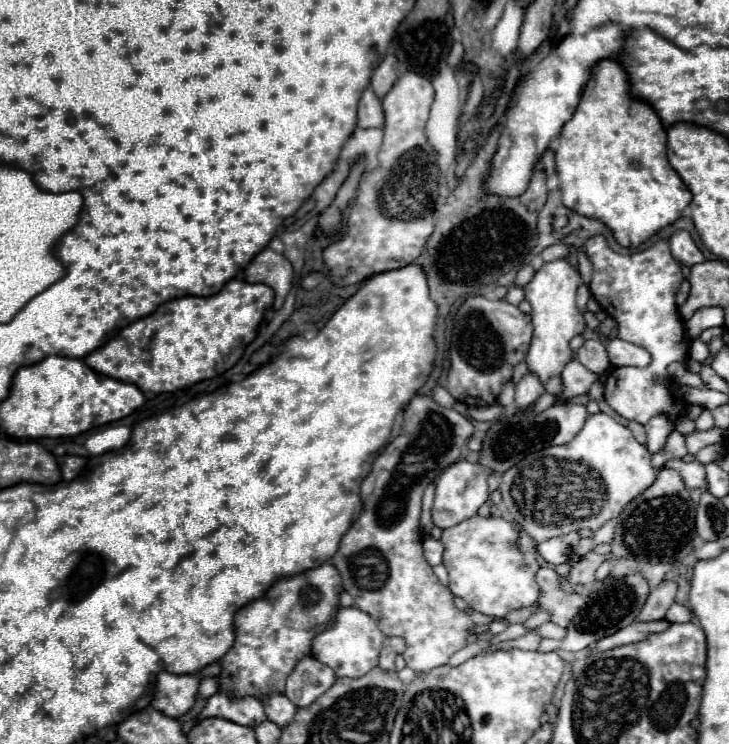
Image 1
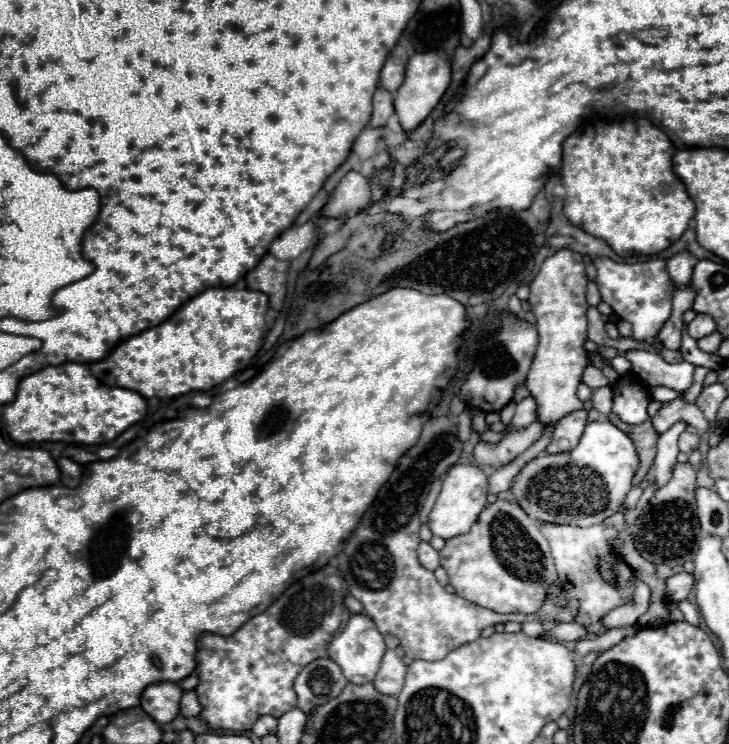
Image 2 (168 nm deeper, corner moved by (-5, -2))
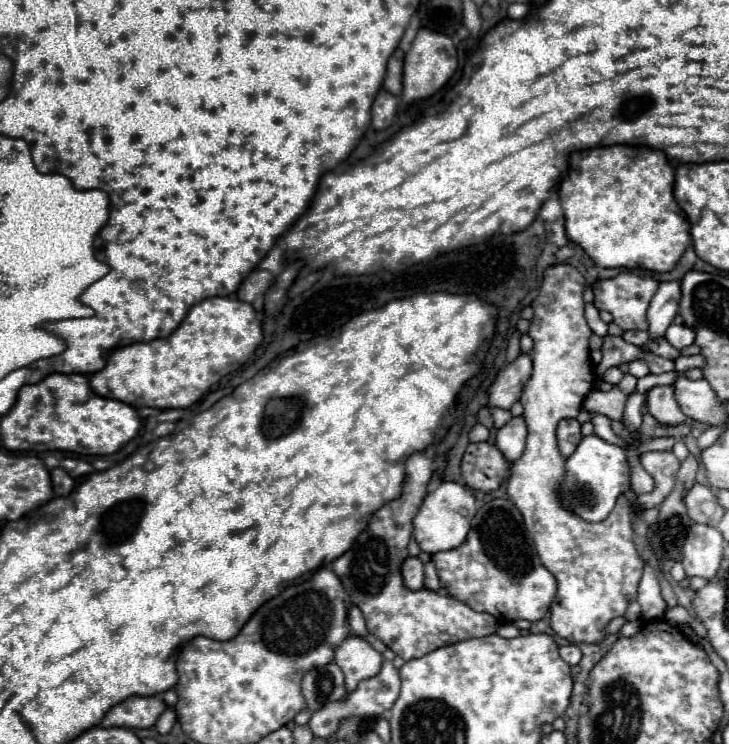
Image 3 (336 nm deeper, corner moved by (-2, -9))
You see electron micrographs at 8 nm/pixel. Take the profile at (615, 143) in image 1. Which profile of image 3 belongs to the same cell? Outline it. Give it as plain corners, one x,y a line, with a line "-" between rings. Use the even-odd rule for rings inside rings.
611,146
573,152
569,158
569,176
559,188
567,238
579,244
601,268
673,270
689,244
689,222
673,198
673,182
675,170
661,150
649,150
647,146

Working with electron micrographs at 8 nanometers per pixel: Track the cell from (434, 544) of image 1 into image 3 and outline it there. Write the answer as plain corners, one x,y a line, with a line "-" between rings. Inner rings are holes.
407,558
401,566
403,582
409,590
421,590
423,588
423,564
419,558

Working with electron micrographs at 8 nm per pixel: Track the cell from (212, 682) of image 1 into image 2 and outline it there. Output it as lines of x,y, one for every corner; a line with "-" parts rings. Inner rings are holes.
186,691
182,695
182,701
180,701
180,711
184,717
198,717
200,711
202,711
202,703
198,699
198,695
194,691

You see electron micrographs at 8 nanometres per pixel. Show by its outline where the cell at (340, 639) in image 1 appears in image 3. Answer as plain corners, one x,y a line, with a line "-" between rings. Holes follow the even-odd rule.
349,636
335,648
335,664
345,674
347,690
355,690
357,682
375,676
381,670
383,656
359,636

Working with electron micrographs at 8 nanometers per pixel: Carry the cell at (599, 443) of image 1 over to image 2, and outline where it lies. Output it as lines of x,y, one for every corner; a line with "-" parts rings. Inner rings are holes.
594,421
586,425
578,447
570,453
542,455
526,463
510,491
534,521
592,527
620,509
638,467
640,459
632,439
610,421

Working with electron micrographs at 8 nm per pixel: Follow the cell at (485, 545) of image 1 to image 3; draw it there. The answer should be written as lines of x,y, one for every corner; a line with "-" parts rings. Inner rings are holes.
501,498
485,502
471,520
467,536
463,546
433,554
441,586
445,586
451,596
458,591
462,602
478,612
493,614
499,622
541,620
555,598
557,580
541,564
517,506

